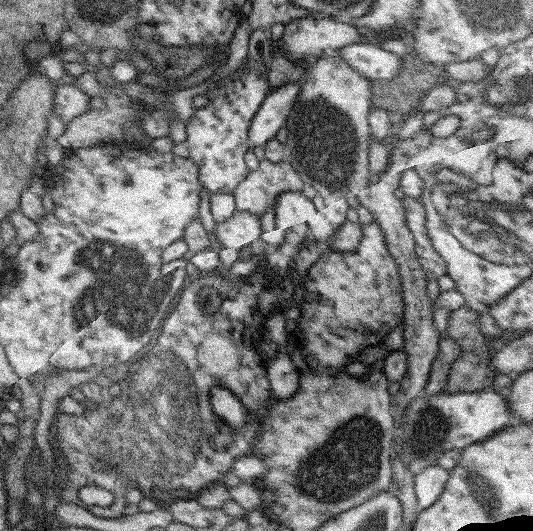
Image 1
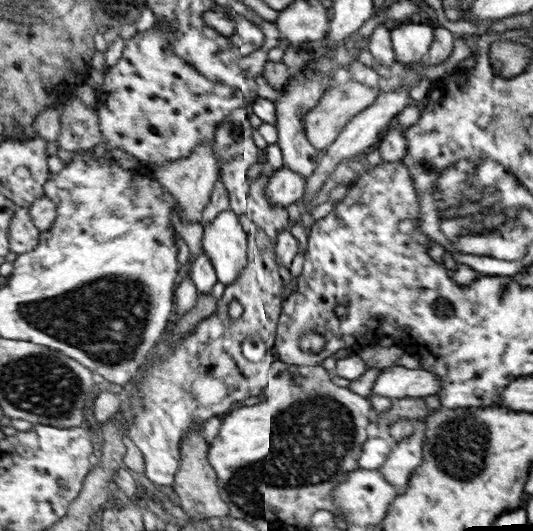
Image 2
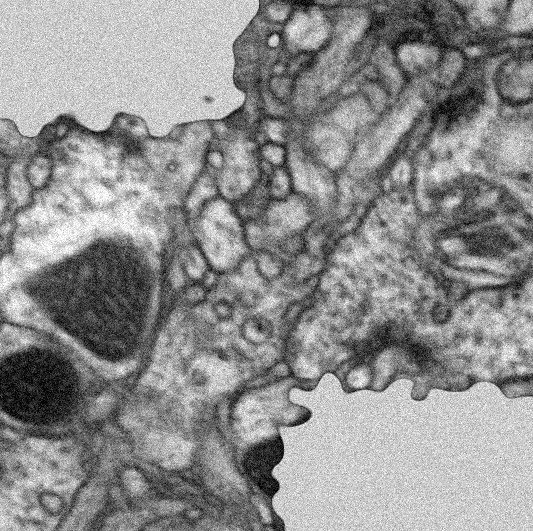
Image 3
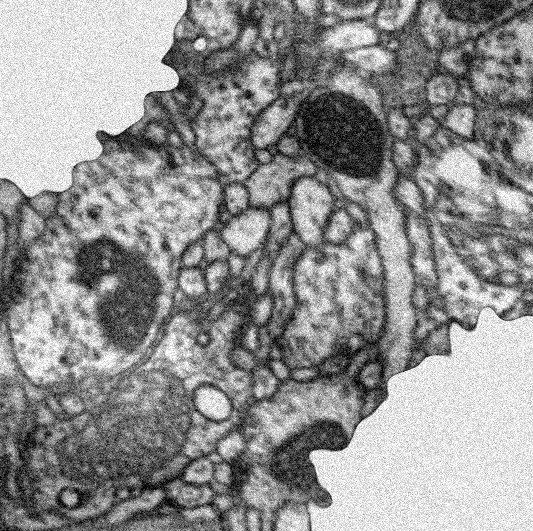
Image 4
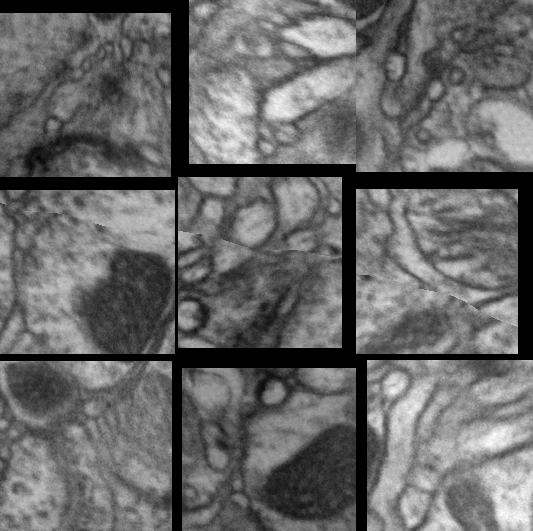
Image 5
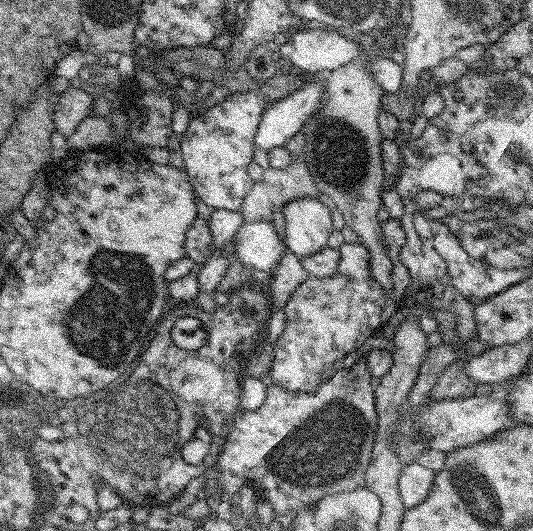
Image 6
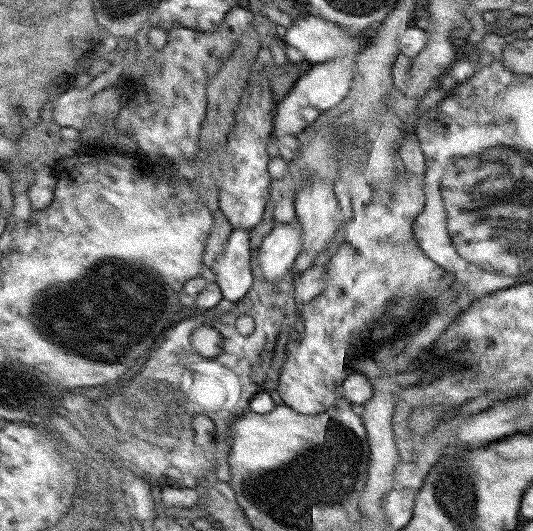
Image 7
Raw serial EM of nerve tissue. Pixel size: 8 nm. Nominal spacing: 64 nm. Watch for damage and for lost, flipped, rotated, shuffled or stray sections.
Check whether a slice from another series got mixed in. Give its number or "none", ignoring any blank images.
none

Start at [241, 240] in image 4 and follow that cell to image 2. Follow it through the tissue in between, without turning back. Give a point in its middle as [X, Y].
[286, 186]

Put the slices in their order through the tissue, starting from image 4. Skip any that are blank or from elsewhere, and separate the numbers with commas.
4, 1, 6, 5, 7, 3, 2

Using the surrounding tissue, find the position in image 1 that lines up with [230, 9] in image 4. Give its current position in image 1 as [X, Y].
[230, 7]

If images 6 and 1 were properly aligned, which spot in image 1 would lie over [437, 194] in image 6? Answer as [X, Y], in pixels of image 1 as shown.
[459, 170]

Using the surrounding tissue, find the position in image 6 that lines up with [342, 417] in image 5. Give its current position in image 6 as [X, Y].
[338, 390]

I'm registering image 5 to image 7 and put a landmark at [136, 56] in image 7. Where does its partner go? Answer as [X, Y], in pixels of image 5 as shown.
[112, 59]

